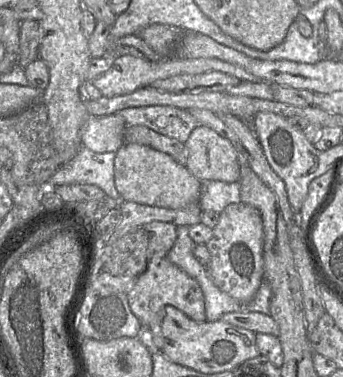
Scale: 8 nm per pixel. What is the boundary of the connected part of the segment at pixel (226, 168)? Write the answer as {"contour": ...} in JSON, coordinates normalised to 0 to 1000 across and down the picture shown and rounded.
{"contour":[[[601,332],[571,334],[548,371],[542,443],[586,483],[700,483],[703,446],[676,379]]]}

